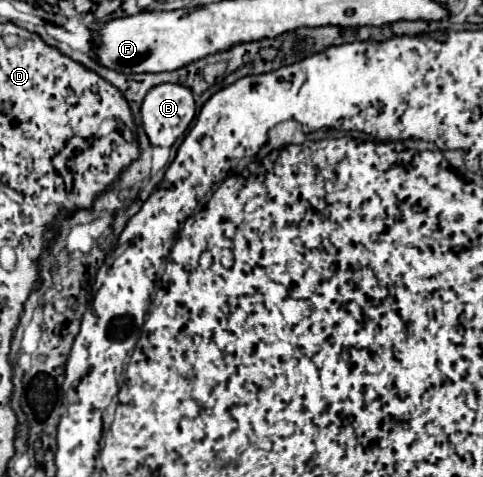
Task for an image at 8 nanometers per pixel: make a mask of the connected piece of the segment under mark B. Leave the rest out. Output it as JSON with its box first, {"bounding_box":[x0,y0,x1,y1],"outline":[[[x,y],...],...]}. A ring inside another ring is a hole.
{"bounding_box":[140,84,196,148],"outline":[[[160,84],[148,90],[140,106],[140,114],[142,114],[142,126],[150,138],[150,144],[170,148],[190,126],[194,112],[196,112],[196,104],[194,104],[194,94],[190,88],[184,88],[180,84]]]}

